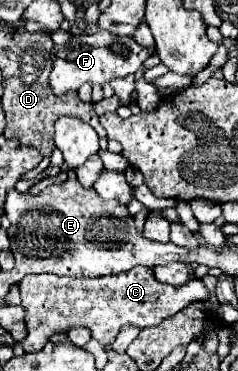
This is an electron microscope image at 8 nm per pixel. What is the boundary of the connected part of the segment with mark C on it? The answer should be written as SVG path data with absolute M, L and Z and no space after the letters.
M132 268L104 278L68 278L54 274L28 274L20 280L22 306L26 308L28 336L22 340L24 352L40 352L52 334L68 332L68 328L84 326L100 344L112 344L122 326L134 324L138 328L158 326L164 318L174 316L190 302L208 300L208 290L202 280L192 278L182 288L156 282L152 268Z

